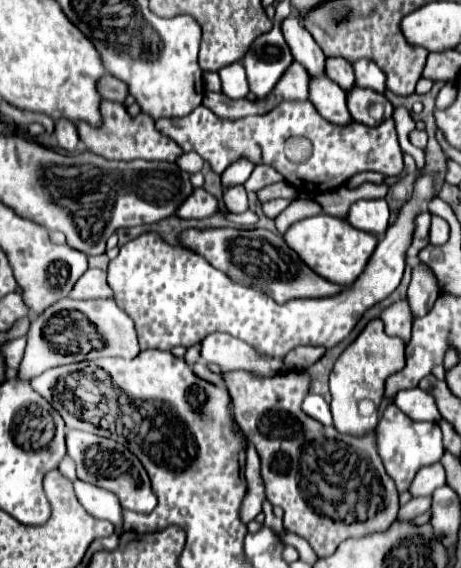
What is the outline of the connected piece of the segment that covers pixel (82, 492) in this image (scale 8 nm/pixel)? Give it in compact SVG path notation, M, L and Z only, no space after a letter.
M81 479L73 481L75 487L75 495L79 499L79 503L85 507L85 511L97 519L107 519L113 525L121 527L123 519L121 519L121 503L119 499L105 489L97 489L95 485L89 485Z

